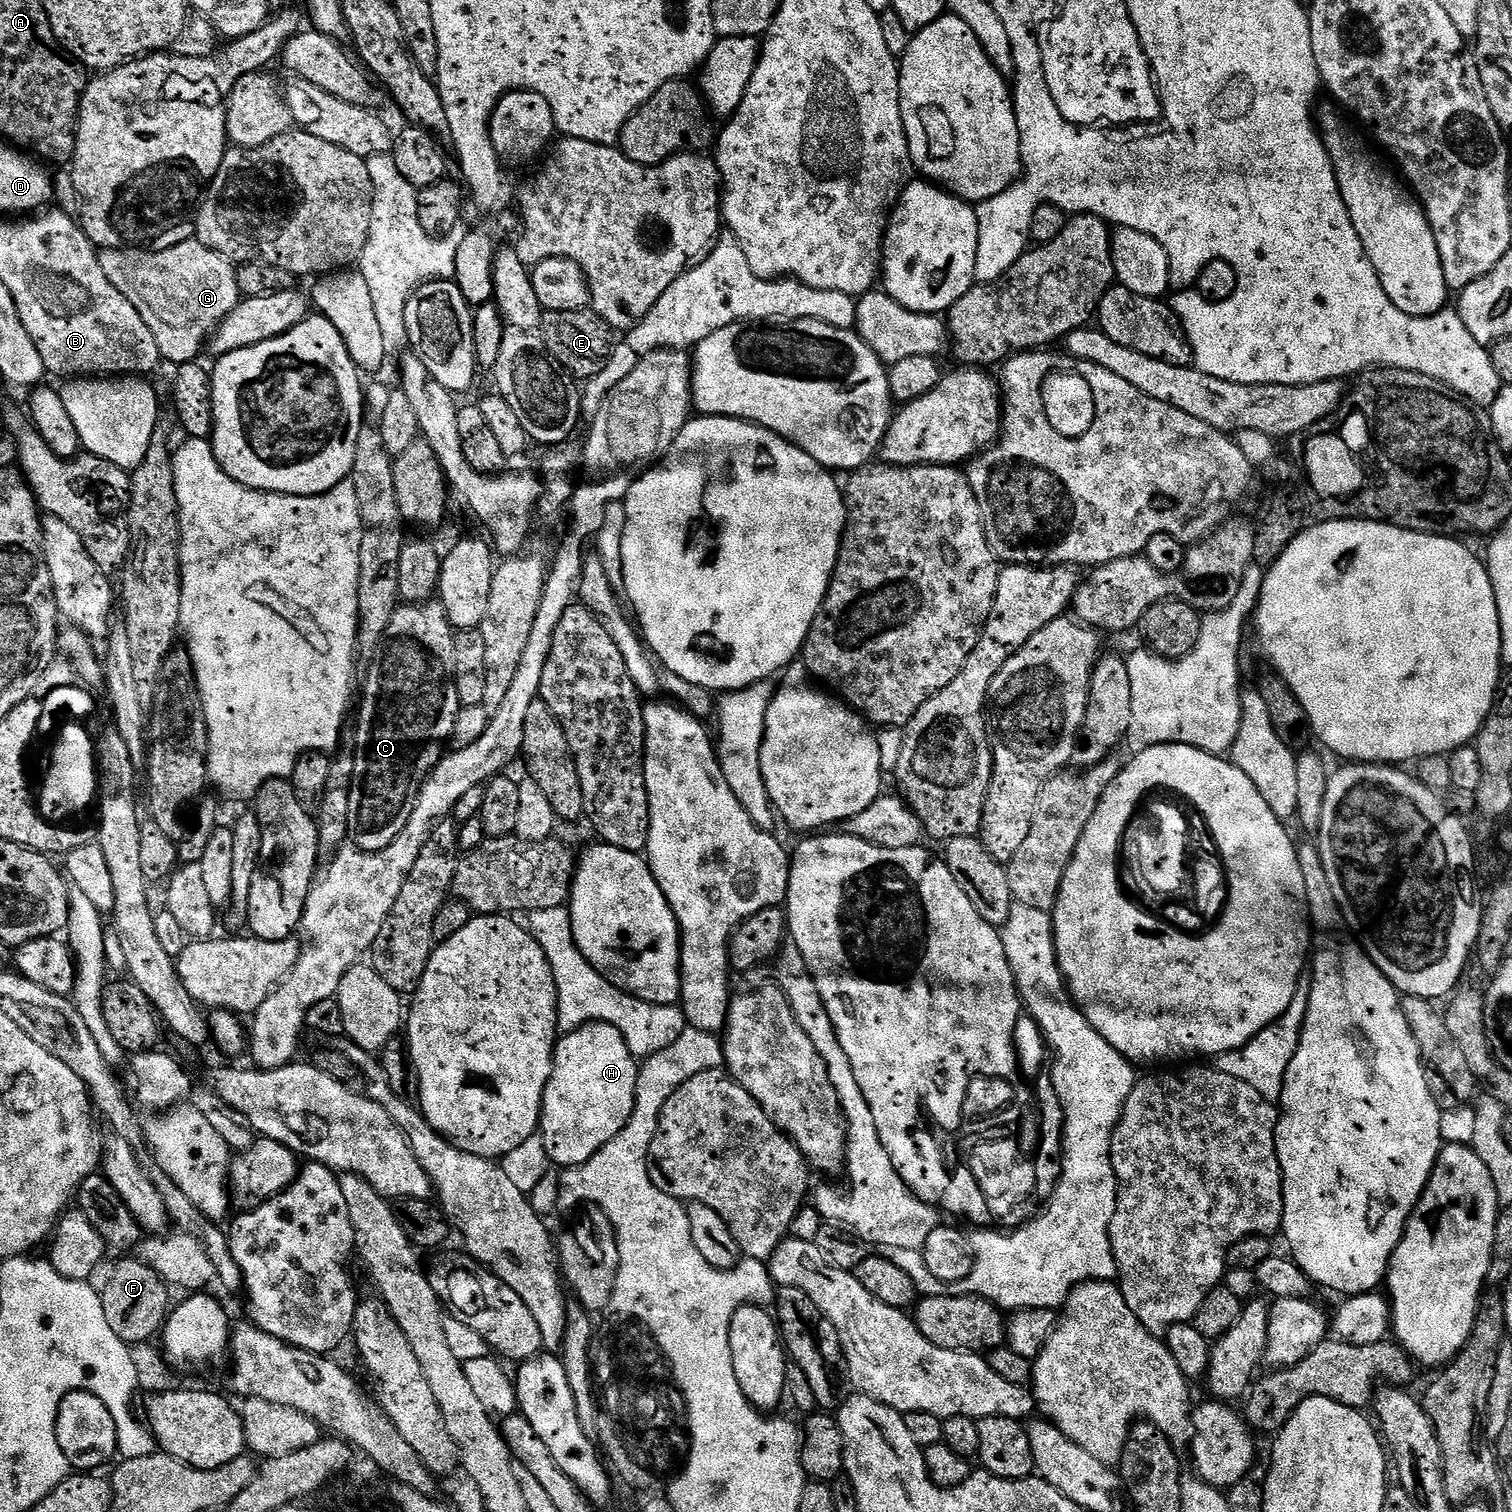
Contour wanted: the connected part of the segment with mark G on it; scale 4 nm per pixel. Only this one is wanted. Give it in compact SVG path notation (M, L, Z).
M195 238L186 242L178 242L178 246L170 246L166 250L145 250L142 248L106 248L99 253L102 274L110 278L110 286L118 290L142 314L142 322L150 326L150 334L154 334L154 342L158 342L158 350L165 361L172 366L179 366L188 361L195 361L205 347L206 341L216 331L216 327L236 309L241 302L238 282L236 281L237 265L227 260L222 254L204 248L202 242Z

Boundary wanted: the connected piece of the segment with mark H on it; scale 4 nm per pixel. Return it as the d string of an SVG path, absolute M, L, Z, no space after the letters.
M590 1022L578 1030L563 1033L556 1041L556 1053L552 1056L552 1073L546 1082L544 1101L540 1111L540 1127L538 1135L544 1140L549 1161L553 1165L560 1164L561 1169L573 1168L586 1163L614 1134L630 1122L630 1114L634 1114L636 1105L636 1087L638 1086L638 1058L626 1046L626 1038L614 1026L606 1022Z

